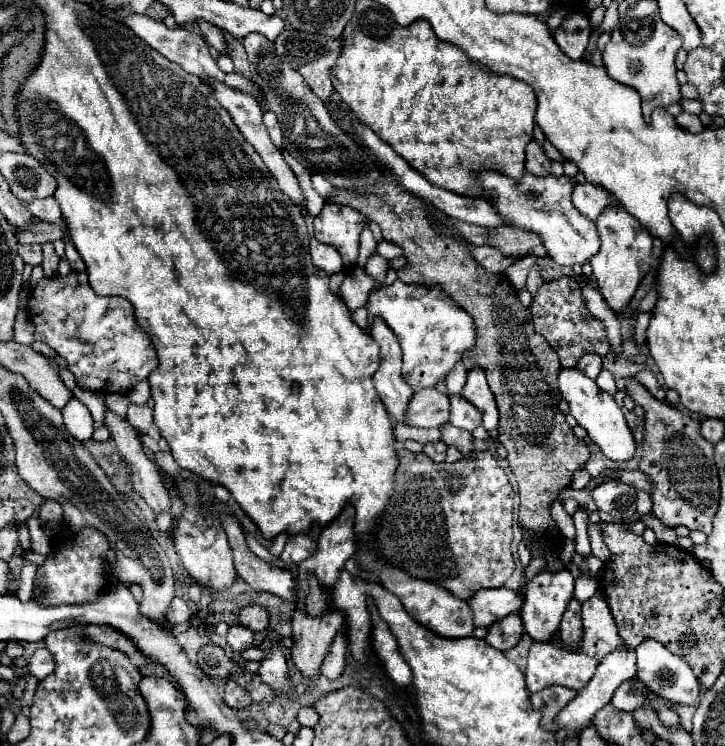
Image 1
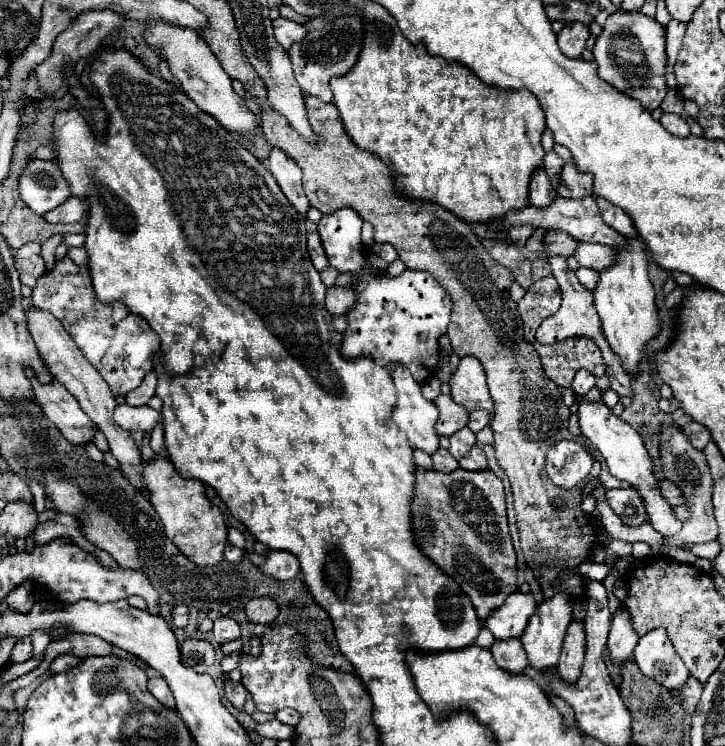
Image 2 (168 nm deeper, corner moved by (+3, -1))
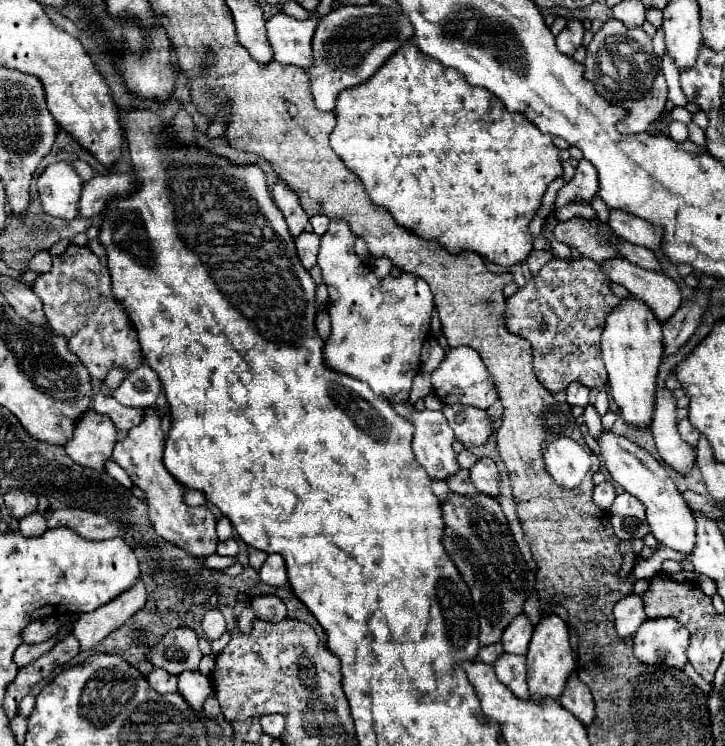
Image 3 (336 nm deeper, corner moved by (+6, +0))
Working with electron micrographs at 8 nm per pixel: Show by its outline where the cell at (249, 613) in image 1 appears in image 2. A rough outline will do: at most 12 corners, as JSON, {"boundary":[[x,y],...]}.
{"boundary":[[255,598],[245,606],[253,624],[273,624],[279,606],[271,598]]}

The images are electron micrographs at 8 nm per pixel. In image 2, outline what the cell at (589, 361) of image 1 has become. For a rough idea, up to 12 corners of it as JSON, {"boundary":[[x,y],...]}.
{"boundary":[[579,370],[571,384],[575,394],[587,394],[595,376]]}

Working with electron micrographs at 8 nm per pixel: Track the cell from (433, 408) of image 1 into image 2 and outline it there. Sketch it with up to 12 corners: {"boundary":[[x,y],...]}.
{"boundary":[[439,396],[441,436],[453,436],[469,422],[469,410],[451,396]]}

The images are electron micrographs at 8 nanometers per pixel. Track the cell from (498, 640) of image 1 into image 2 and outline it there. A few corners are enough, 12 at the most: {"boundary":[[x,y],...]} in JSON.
{"boundary":[[517,638],[495,642],[491,654],[499,668],[523,674],[527,656]]}

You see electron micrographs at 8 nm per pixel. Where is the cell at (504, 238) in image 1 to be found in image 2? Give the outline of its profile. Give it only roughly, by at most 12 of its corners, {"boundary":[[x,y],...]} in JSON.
{"boundary":[[563,230],[545,234],[543,248],[553,254],[573,256],[577,240]]}

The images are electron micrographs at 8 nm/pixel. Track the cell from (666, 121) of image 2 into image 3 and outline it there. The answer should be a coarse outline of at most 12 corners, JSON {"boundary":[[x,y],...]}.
{"boundary":[[680,121],[668,125],[674,141],[686,141],[688,129]]}

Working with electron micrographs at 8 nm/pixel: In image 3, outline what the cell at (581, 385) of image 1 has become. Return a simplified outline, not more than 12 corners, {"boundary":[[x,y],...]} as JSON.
{"boundary":[[610,429],[598,447],[610,477],[644,503],[660,543],[690,553],[696,521],[648,451]]}

